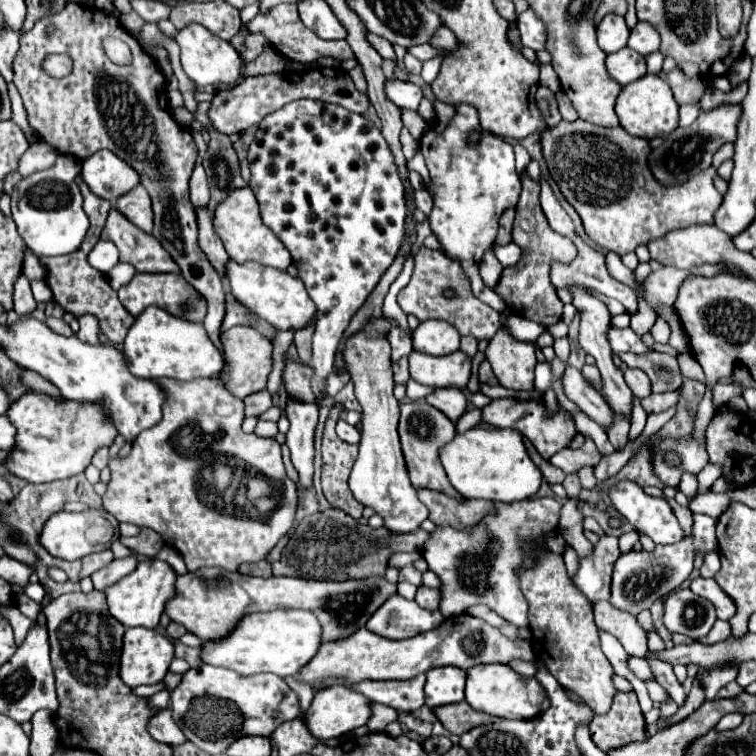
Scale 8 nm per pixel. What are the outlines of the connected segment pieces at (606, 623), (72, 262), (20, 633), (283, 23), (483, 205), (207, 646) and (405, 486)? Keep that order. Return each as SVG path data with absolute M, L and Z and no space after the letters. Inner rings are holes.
M597 601L597 605L593 605L593 613L595 625L601 631L615 635L630 656L644 658L647 652L647 633L639 627L633 615L613 609L609 601Z
M77 177L77 183L79 183L81 193L83 193L83 199L85 199L83 205L85 205L85 213L87 213L87 217L89 217L89 221L91 221L91 227L89 227L89 233L87 233L83 245L81 245L75 253L71 253L71 255L61 255L61 257L41 257L41 263L43 263L45 269L47 269L45 281L47 281L49 289L53 291L53 299L55 299L67 313L71 313L75 319L79 319L79 317L83 317L83 315L93 315L93 317L97 317L101 333L103 333L113 345L121 345L123 339L125 339L125 335L127 335L127 331L129 331L129 325L135 321L135 317L129 315L127 309L119 303L117 291L109 285L107 277L105 277L101 271L93 269L93 267L89 265L89 261L87 261L89 251L91 251L91 249L95 247L95 243L101 239L101 229L103 229L103 225L105 225L105 221L107 221L111 203L99 199L97 195L93 195L93 193L87 189L87 185L81 181L81 177Z
M1 607L1 613L3 615L7 615L7 619L9 619L9 623L13 625L13 629L15 629L15 641L17 641L17 645L21 645L21 641L23 641L23 637L29 633L29 629L33 627L33 621L31 619L27 619L17 607Z
M279 3L279 5L271 7L267 13L257 13L255 19L245 23L245 29L249 33L261 33L283 57L293 59L293 61L313 63L319 57L333 57L337 61L353 57L353 51L347 41L325 41L325 39L317 37L311 29L307 29L297 13L297 5L293 5L293 3Z
M463 103L457 105L457 115L453 117L453 121L447 125L443 133L427 131L421 137L421 151L431 177L429 191L433 193L433 201L435 201L435 207L429 215L429 223L435 237L439 239L443 253L449 259L457 261L461 269L465 269L473 295L479 301L491 305L497 313L503 313L507 305L493 289L489 289L481 281L477 265L485 249L491 247L497 235L501 213L509 207L515 207L521 193L521 181L515 171L513 147L501 137L483 131L475 107ZM469 131L481 133L479 145L469 147L465 143Z
M291 609L291 611L269 611L269 613L249 613L237 621L229 637L221 641L207 641L201 647L201 661L207 665L231 669L241 675L275 673L279 677L295 675L309 659L317 653L321 645L321 625L311 611Z
M385 317L373 319L369 329L353 333L345 341L345 365L349 365L349 377L355 383L355 397L363 407L361 421L361 443L359 457L353 465L349 487L351 493L361 505L371 507L377 515L383 517L385 529L391 533L411 533L419 529L421 521L427 519L427 507L417 499L417 491L409 481L409 471L405 469L405 457L401 453L397 421L399 421L399 401L393 395L393 367L391 367L391 349L387 331L391 321Z

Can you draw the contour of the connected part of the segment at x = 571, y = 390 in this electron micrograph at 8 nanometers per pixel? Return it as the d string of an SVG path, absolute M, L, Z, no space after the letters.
M567 367L563 373L563 387L571 401L575 401L595 423L599 423L605 431L613 425L613 411L603 401L601 393L591 389L585 381L579 369Z

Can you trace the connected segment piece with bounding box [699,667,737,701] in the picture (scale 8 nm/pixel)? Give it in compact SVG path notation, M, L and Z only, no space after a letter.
M721 667L721 669L699 669L699 679L705 687L705 693L707 693L707 699L715 699L717 697L717 691L727 685L729 681L735 681L737 677L737 669L735 667Z

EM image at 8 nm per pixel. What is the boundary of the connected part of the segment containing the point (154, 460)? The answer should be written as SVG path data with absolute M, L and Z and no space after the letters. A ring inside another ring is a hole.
M219 379L155 383L161 385L167 397L163 405L163 419L137 435L133 449L125 459L109 461L111 481L103 495L105 511L109 511L117 521L157 531L167 545L175 547L183 555L189 571L201 567L237 571L241 563L265 559L277 541L293 529L295 511L299 507L299 489L285 473L281 445L275 439L247 435L241 431L243 401L233 397ZM185 435L205 441L205 447L209 449L195 457L183 457L179 439L185 439ZM219 455L235 457L237 495L223 495L213 485L201 487L199 483L201 471ZM247 477L265 479L271 487L275 487L275 493L271 493L267 501L263 499L261 507L259 501L249 501L245 497Z

